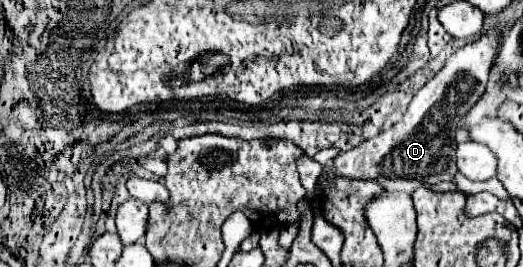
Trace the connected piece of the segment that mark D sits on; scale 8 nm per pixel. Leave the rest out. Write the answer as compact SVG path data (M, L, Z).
M490 29L474 43L450 55L444 67L414 95L402 121L378 133L376 137L360 143L358 147L346 151L344 155L336 157L334 171L350 179L390 177L390 179L416 179L430 185L440 181L452 181L452 175L458 169L454 163L456 127L462 125L464 115L484 95L490 69L500 49L500 39L502 33Z

